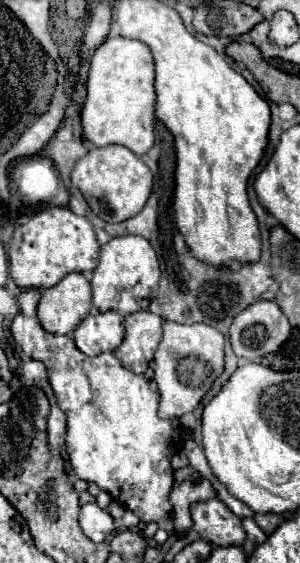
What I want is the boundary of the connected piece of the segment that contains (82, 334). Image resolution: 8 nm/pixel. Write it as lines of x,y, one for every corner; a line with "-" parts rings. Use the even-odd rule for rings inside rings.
115,311
91,313
73,331
75,345
89,357
115,351
123,341
123,317

